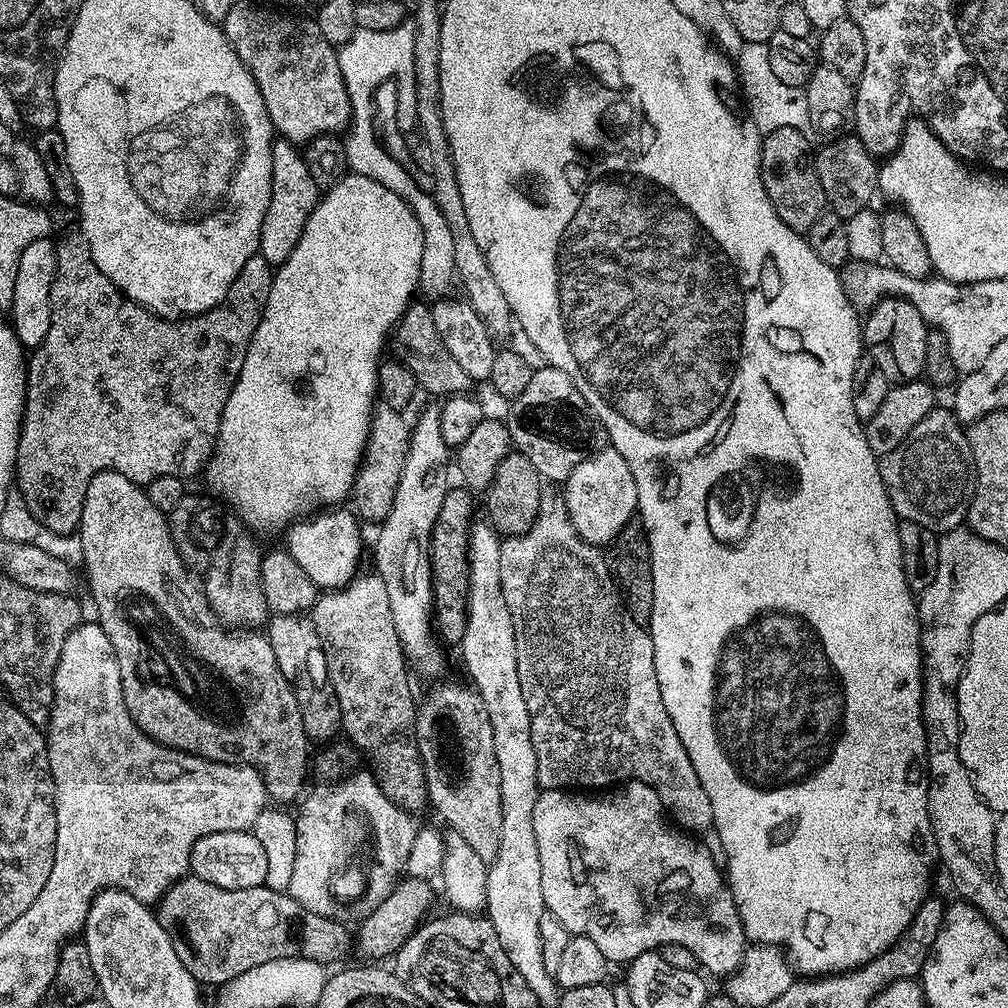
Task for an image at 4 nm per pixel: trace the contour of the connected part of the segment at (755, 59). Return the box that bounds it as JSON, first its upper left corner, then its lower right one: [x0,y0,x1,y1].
[734,43,811,135]

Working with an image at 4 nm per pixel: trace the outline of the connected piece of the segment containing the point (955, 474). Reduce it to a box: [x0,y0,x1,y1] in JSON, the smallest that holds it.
[879,408,976,534]

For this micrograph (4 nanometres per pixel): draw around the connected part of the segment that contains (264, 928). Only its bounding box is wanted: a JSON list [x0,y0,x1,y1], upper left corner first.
[154,874,354,986]

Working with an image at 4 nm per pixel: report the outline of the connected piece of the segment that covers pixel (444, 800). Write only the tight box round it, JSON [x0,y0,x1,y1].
[416,684,502,862]

